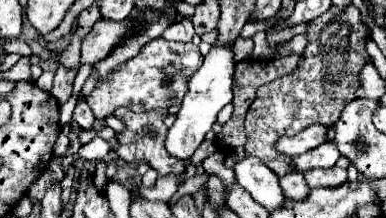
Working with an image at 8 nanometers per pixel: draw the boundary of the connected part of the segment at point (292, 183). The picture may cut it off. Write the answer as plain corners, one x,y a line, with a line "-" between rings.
288,172
280,178
280,188
284,192
286,200
302,200
310,192
310,188
304,182
304,176
298,172

